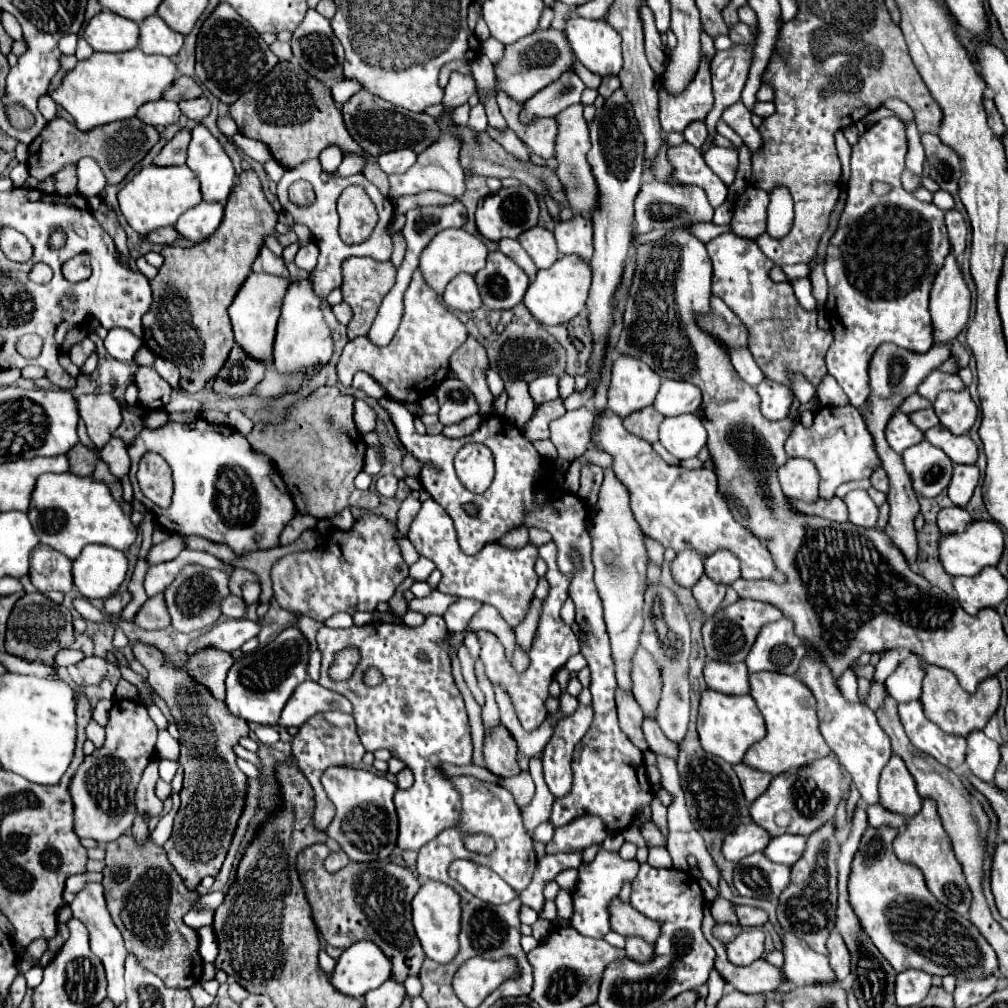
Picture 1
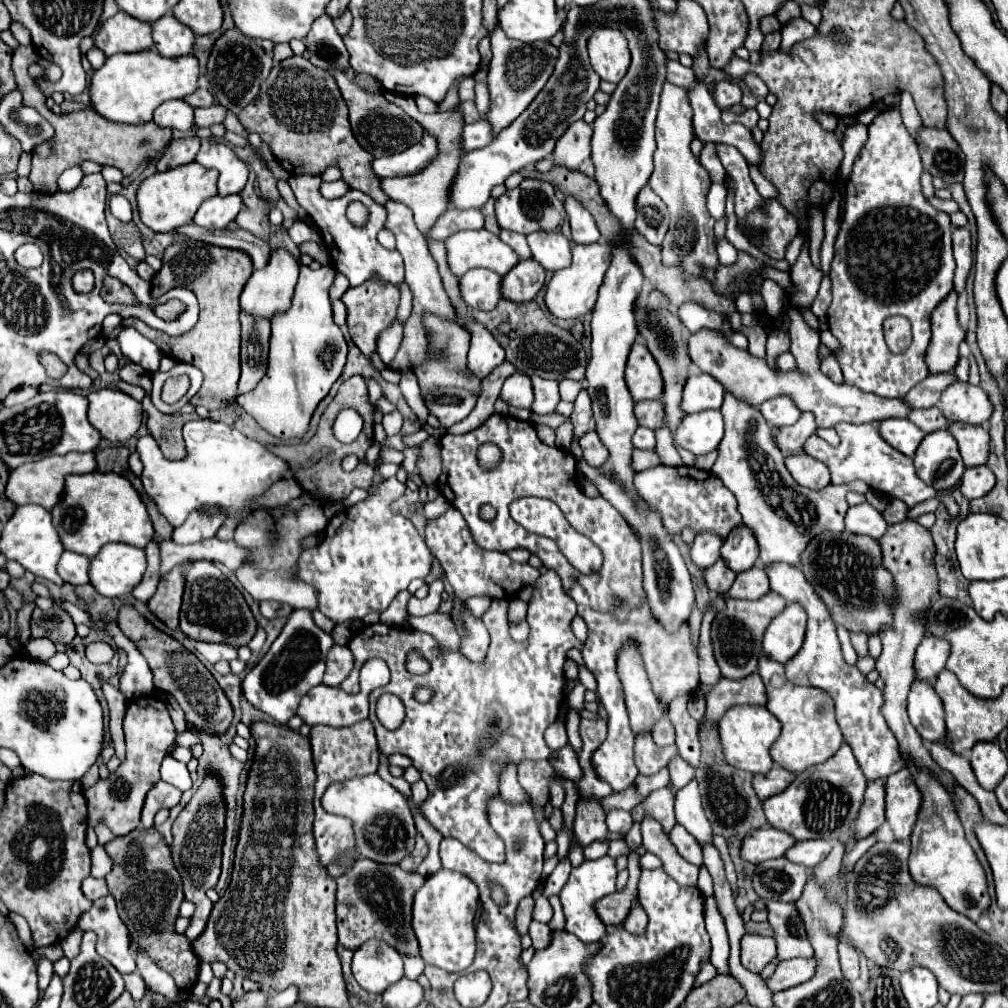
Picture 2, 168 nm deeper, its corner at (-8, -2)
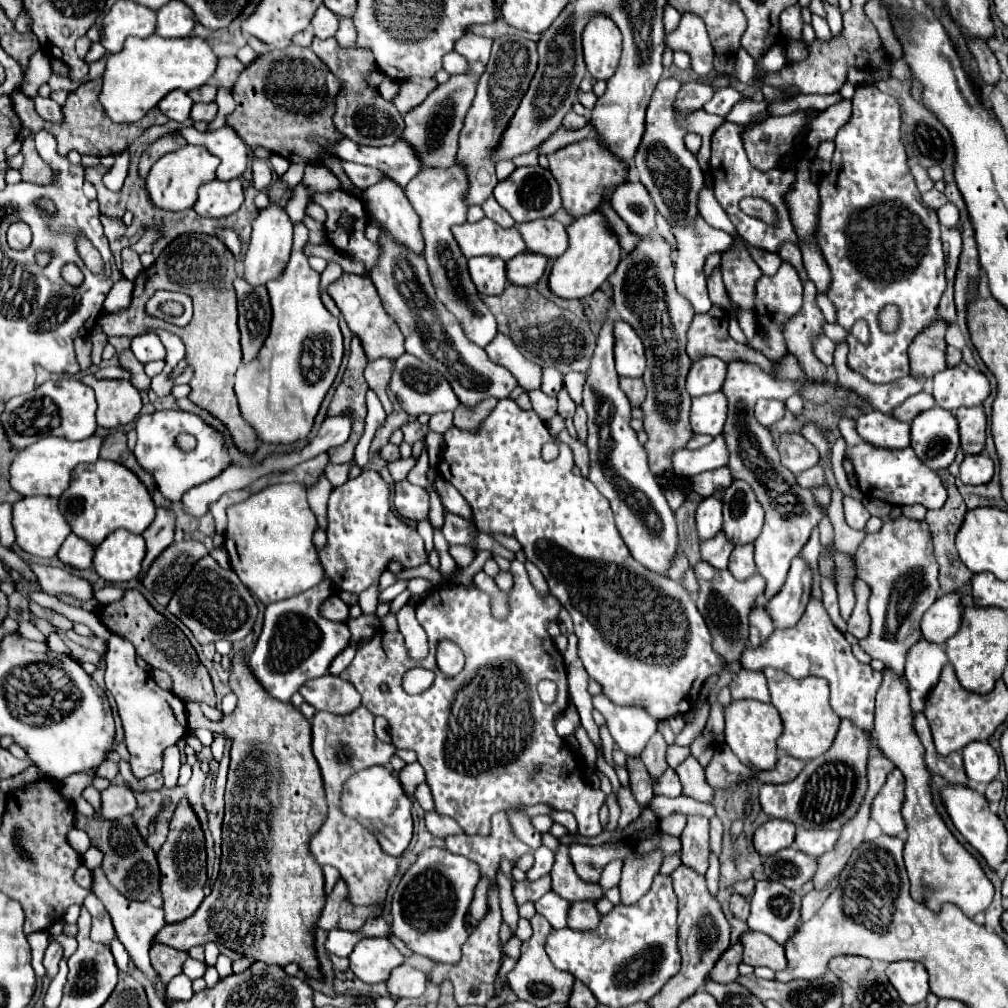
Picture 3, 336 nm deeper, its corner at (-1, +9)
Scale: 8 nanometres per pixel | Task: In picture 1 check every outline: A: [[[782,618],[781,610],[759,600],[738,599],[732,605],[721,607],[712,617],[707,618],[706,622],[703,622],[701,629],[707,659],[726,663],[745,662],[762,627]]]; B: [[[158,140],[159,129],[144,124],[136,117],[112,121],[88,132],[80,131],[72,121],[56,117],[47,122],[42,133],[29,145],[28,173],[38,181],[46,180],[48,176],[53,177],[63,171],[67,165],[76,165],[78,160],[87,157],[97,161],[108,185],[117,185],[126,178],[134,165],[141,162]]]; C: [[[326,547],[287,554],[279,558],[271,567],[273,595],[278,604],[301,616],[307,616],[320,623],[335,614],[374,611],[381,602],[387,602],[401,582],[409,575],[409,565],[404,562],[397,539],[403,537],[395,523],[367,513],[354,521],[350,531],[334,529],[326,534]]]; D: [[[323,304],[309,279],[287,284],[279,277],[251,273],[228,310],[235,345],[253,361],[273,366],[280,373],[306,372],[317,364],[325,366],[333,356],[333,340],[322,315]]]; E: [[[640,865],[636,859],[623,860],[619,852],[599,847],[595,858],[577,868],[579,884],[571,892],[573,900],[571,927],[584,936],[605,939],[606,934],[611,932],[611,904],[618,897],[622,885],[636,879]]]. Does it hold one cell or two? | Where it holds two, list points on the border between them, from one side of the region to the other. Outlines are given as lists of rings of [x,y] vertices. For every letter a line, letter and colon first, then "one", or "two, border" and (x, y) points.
A: one
B: one
C: one
D: two, border (287, 284), (280, 303), (280, 313), (275, 327), (273, 349), (271, 351), (272, 365)
E: one

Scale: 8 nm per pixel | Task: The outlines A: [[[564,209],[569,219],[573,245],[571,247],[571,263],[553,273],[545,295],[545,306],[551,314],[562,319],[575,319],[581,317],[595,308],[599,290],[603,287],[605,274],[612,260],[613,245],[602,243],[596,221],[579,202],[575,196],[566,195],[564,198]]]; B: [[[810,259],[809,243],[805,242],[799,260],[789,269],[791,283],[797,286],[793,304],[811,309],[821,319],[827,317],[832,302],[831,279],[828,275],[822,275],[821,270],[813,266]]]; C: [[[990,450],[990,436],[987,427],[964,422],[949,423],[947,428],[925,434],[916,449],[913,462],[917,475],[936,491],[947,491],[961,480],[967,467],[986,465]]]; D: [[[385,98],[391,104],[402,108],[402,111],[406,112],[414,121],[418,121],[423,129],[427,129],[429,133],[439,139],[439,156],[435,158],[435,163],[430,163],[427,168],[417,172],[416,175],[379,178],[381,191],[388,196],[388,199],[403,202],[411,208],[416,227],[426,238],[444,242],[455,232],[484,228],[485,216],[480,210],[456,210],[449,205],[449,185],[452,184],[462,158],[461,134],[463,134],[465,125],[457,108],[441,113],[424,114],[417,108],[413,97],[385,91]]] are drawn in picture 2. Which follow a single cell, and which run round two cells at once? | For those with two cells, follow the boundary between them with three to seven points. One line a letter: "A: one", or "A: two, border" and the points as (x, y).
A: two, border (600, 241), (586, 243), (573, 243)
B: two, border (823, 275), (818, 291), (811, 303), (811, 308)
C: two, border (946, 429), (957, 442), (958, 451), (966, 467)
D: two, border (449, 206), (435, 221), (435, 224), (426, 235)

